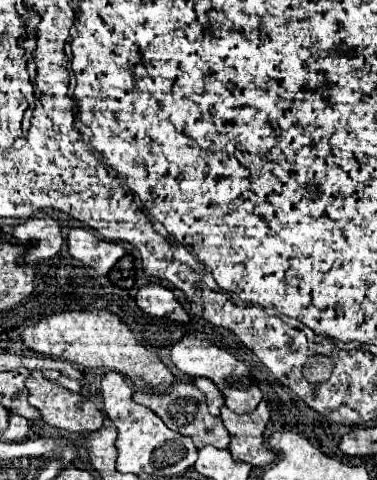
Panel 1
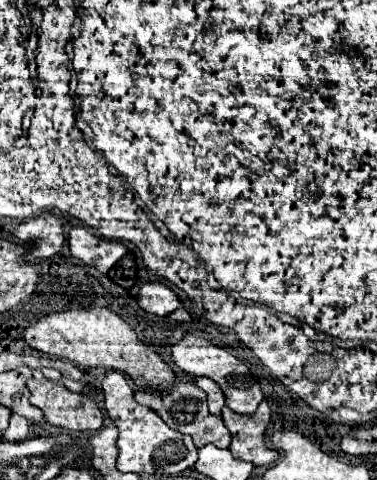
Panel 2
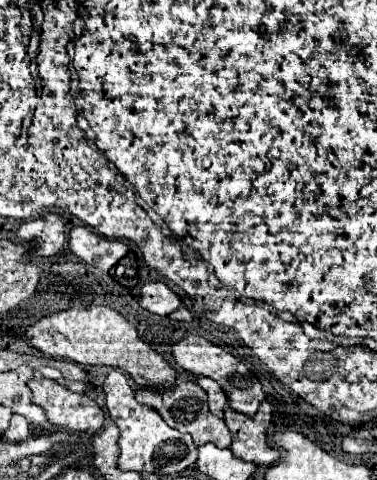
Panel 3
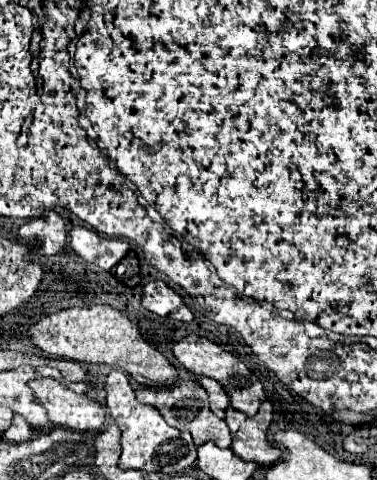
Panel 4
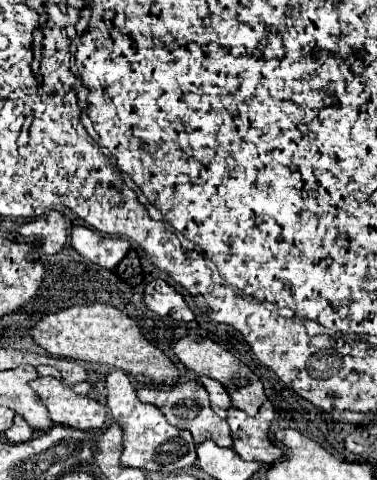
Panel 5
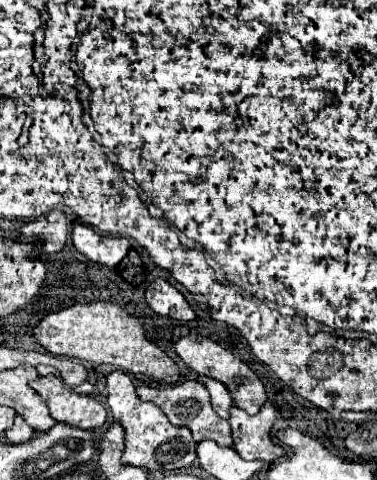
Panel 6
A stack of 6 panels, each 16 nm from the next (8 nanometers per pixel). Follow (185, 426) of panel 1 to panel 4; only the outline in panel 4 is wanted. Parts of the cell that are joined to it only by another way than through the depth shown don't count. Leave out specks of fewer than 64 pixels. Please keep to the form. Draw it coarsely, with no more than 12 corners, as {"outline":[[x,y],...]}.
{"outline":[[194,380],[172,388],[138,388],[194,444],[230,448],[222,418],[210,412],[208,394]]}

